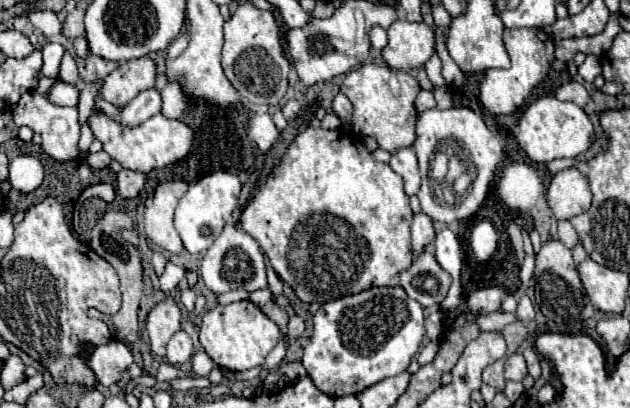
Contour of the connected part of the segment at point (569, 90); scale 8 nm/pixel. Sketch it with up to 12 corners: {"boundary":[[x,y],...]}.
{"boundary":[[579,82],[563,84],[559,100],[571,100],[577,106],[589,102],[589,92]]}

